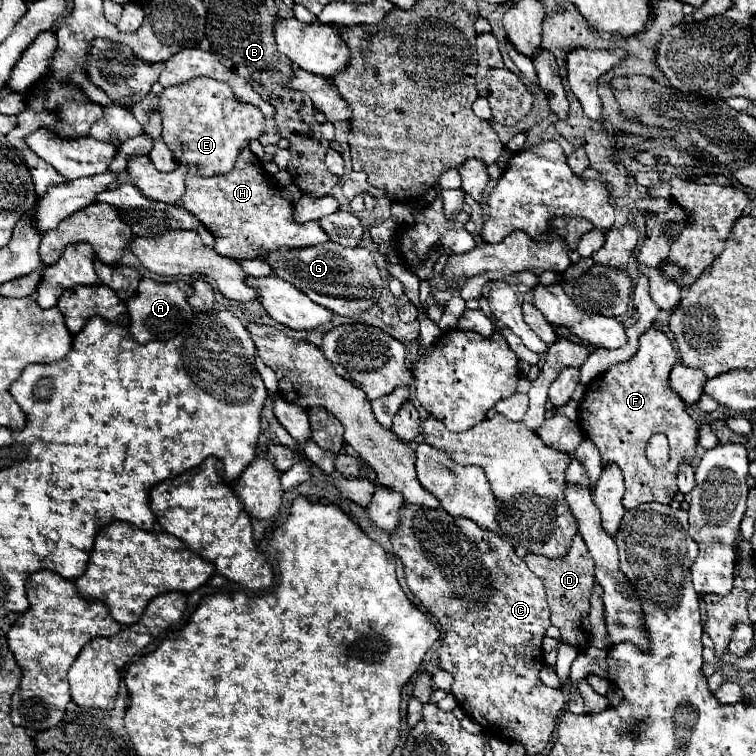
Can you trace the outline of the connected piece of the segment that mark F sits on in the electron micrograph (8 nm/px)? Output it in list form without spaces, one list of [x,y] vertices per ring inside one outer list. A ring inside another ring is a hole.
[[[647,328],[639,336],[639,350],[627,362],[613,364],[607,372],[597,376],[589,386],[579,406],[579,424],[585,436],[595,442],[601,452],[603,464],[615,462],[625,478],[623,506],[637,508],[643,502],[667,504],[677,492],[677,466],[683,458],[695,456],[699,428],[689,416],[687,406],[669,388],[669,372],[677,362],[677,352],[661,330]],[[663,432],[669,438],[669,462],[663,468],[655,468],[645,458],[645,446],[649,438]]]

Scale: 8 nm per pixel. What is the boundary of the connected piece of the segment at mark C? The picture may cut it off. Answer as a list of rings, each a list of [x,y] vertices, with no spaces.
[[[403,502],[401,510],[399,510],[399,524],[391,534],[391,544],[393,544],[393,552],[401,558],[403,566],[405,566],[405,578],[407,578],[407,586],[413,592],[413,596],[427,608],[427,612],[431,612],[431,616],[435,618],[443,640],[441,640],[441,648],[439,648],[439,664],[443,670],[451,672],[455,682],[451,688],[451,694],[455,696],[455,700],[459,702],[459,706],[463,708],[463,712],[473,718],[477,724],[485,726],[483,730],[495,734],[495,738],[501,740],[519,740],[527,754],[539,754],[547,748],[547,744],[551,742],[551,734],[555,730],[555,720],[557,716],[563,712],[565,708],[565,698],[561,694],[559,688],[549,688],[545,684],[541,684],[539,680],[539,672],[545,666],[545,658],[543,658],[543,636],[545,630],[549,628],[549,606],[547,606],[547,598],[545,598],[545,588],[541,584],[541,578],[535,576],[525,560],[521,556],[517,556],[515,548],[511,546],[511,542],[503,536],[497,536],[495,532],[485,532],[483,528],[479,528],[477,524],[473,524],[473,520],[465,520],[465,518],[455,518],[449,516],[449,512],[445,512],[443,508],[423,508],[423,506],[415,506],[409,502]]]

